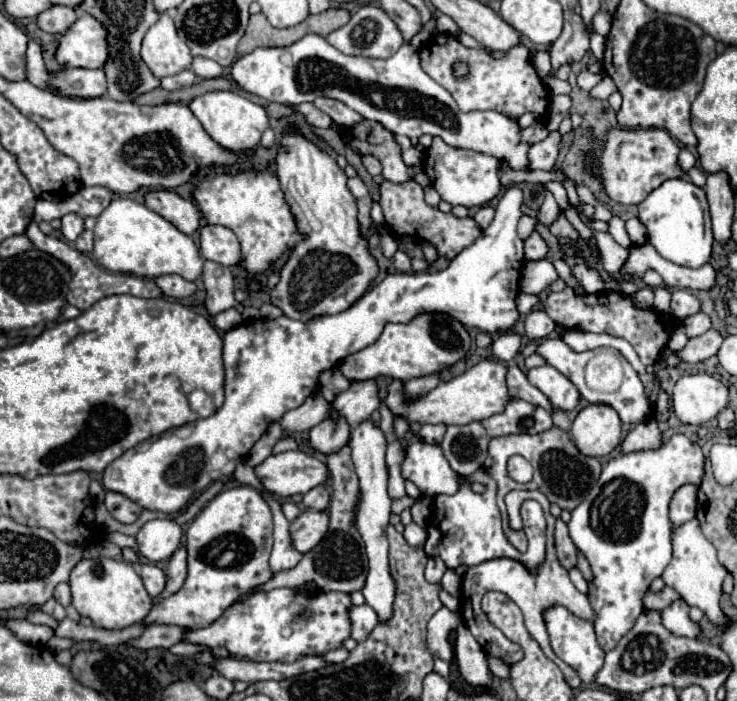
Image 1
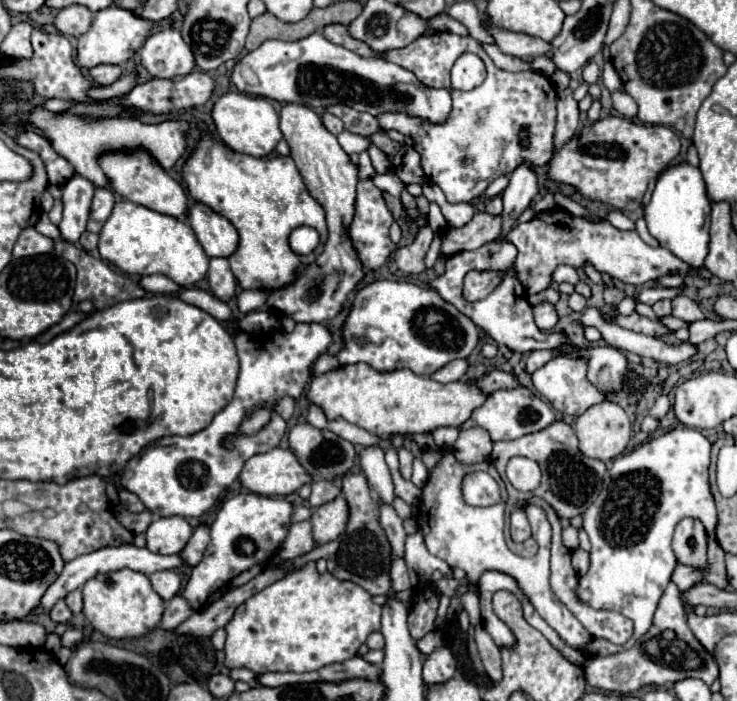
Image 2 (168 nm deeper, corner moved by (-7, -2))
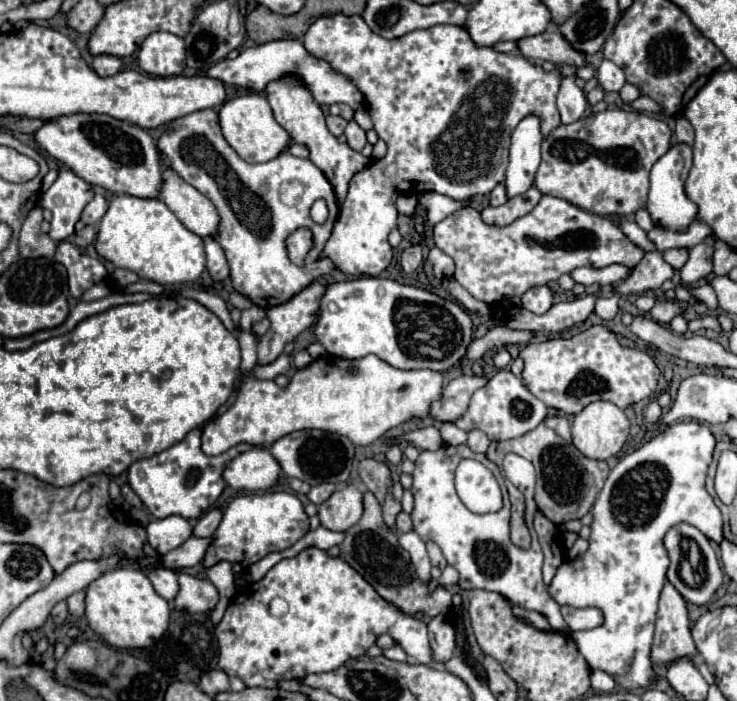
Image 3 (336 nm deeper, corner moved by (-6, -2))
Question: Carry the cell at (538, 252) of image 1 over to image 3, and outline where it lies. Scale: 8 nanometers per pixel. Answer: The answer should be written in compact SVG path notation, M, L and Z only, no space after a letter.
M543 196L529 214L503 228L487 226L477 210L465 206L435 224L433 242L455 260L455 280L483 302L523 296L529 288L559 280L561 274L579 266L605 268L621 264L633 270L645 256L609 218L591 214L555 196Z

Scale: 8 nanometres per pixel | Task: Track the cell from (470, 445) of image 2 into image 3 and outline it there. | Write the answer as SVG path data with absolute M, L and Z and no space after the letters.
M471 430L469 438L467 438L467 446L475 452L487 452L489 448L489 438L487 434L483 434L481 430Z

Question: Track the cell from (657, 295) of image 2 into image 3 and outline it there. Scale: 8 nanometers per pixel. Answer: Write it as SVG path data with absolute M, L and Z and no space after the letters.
M715 234L707 236L701 244L697 244L695 248L689 250L689 260L687 264L681 268L681 278L683 284L691 286L697 284L701 278L705 278L707 274L713 272L713 246L719 238Z

